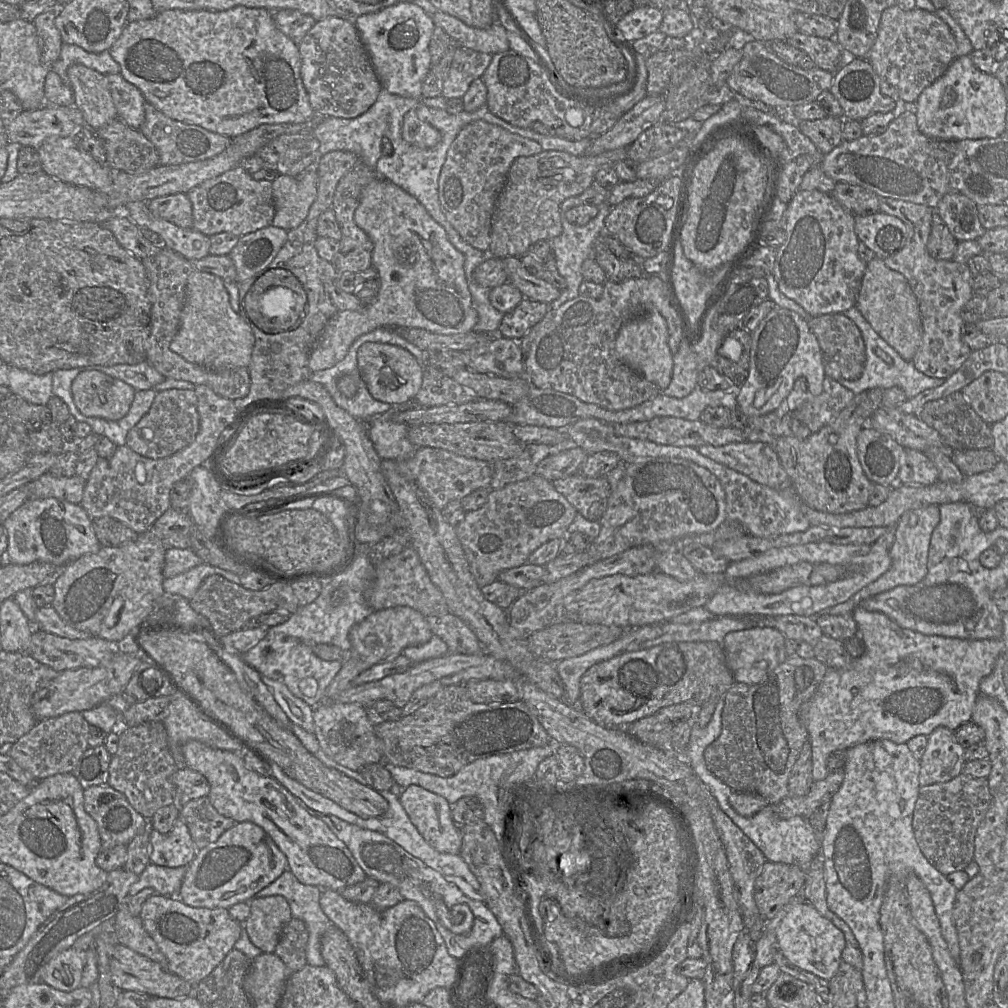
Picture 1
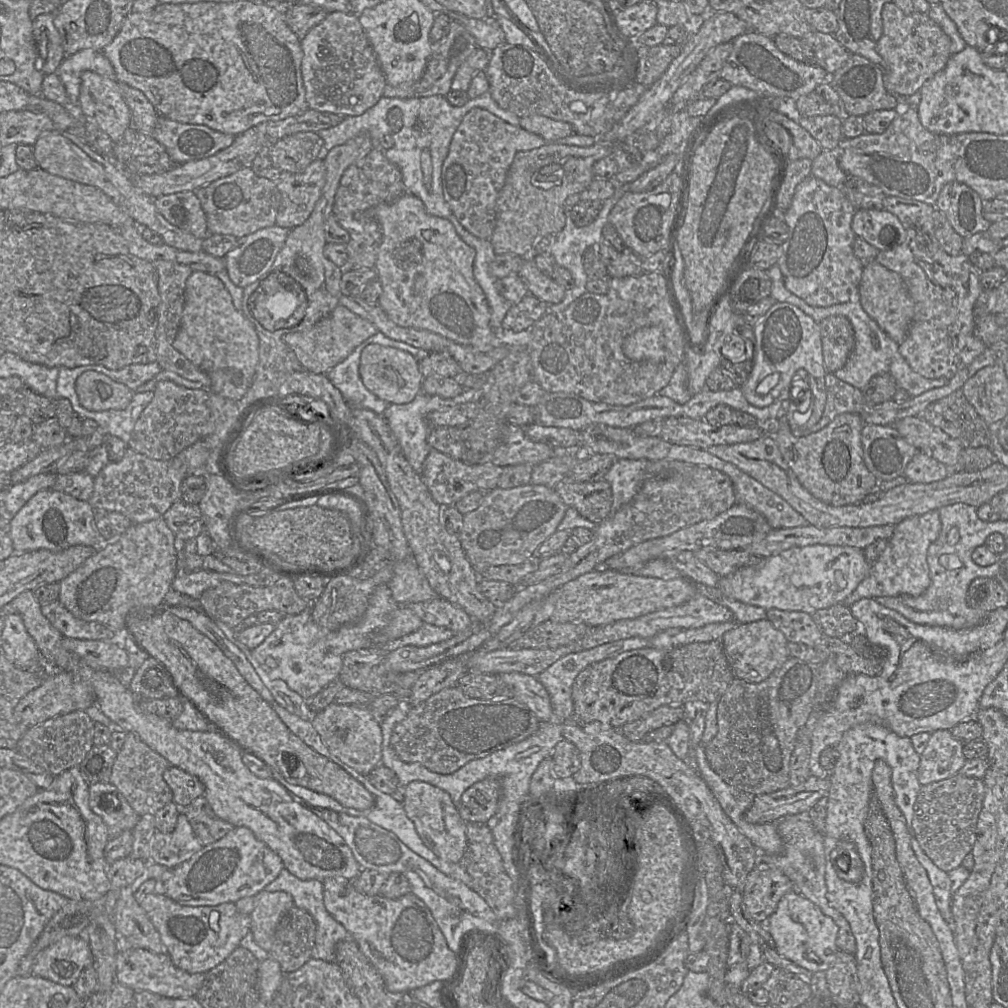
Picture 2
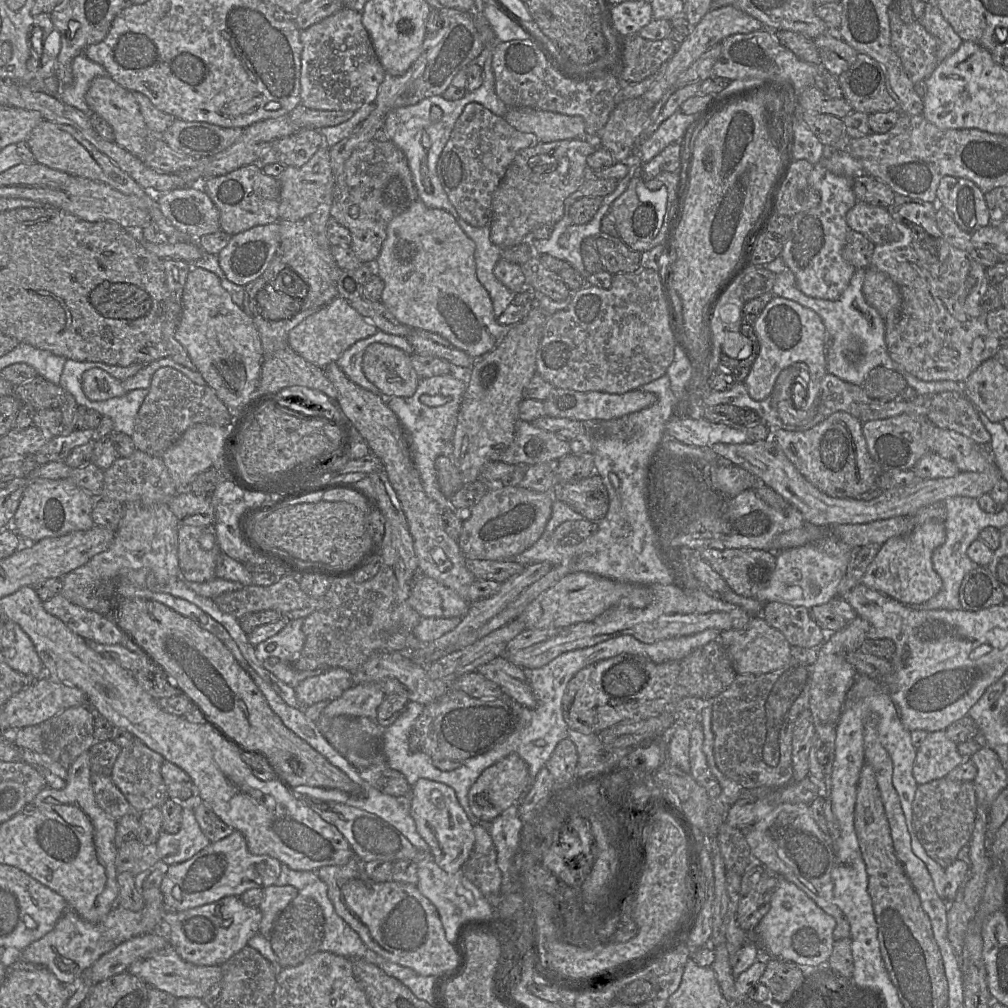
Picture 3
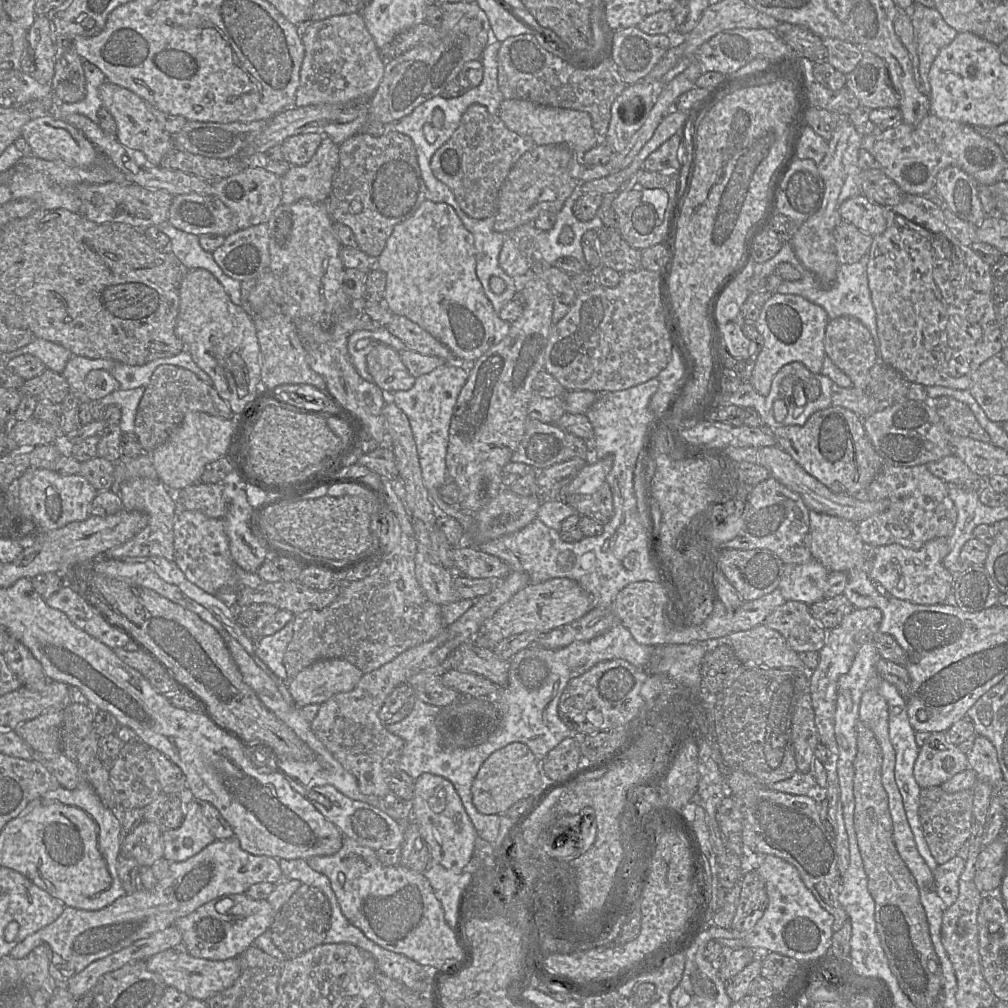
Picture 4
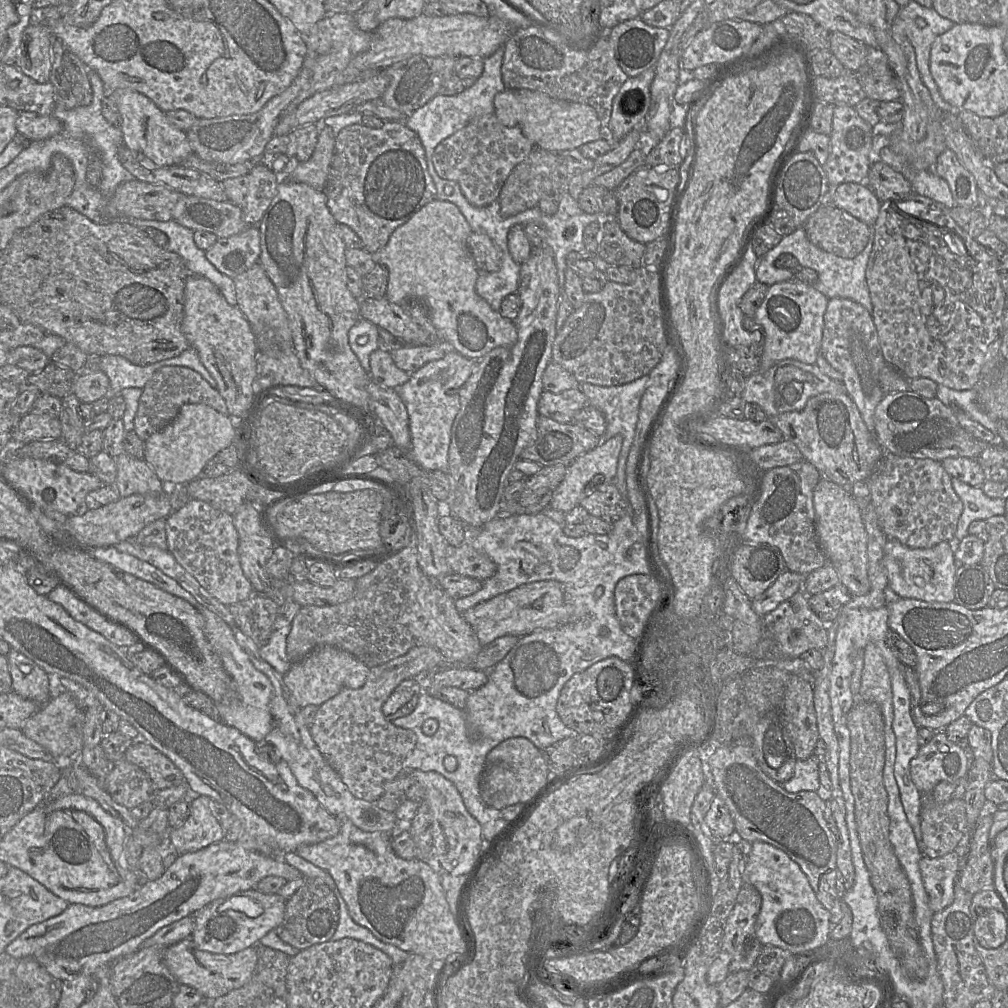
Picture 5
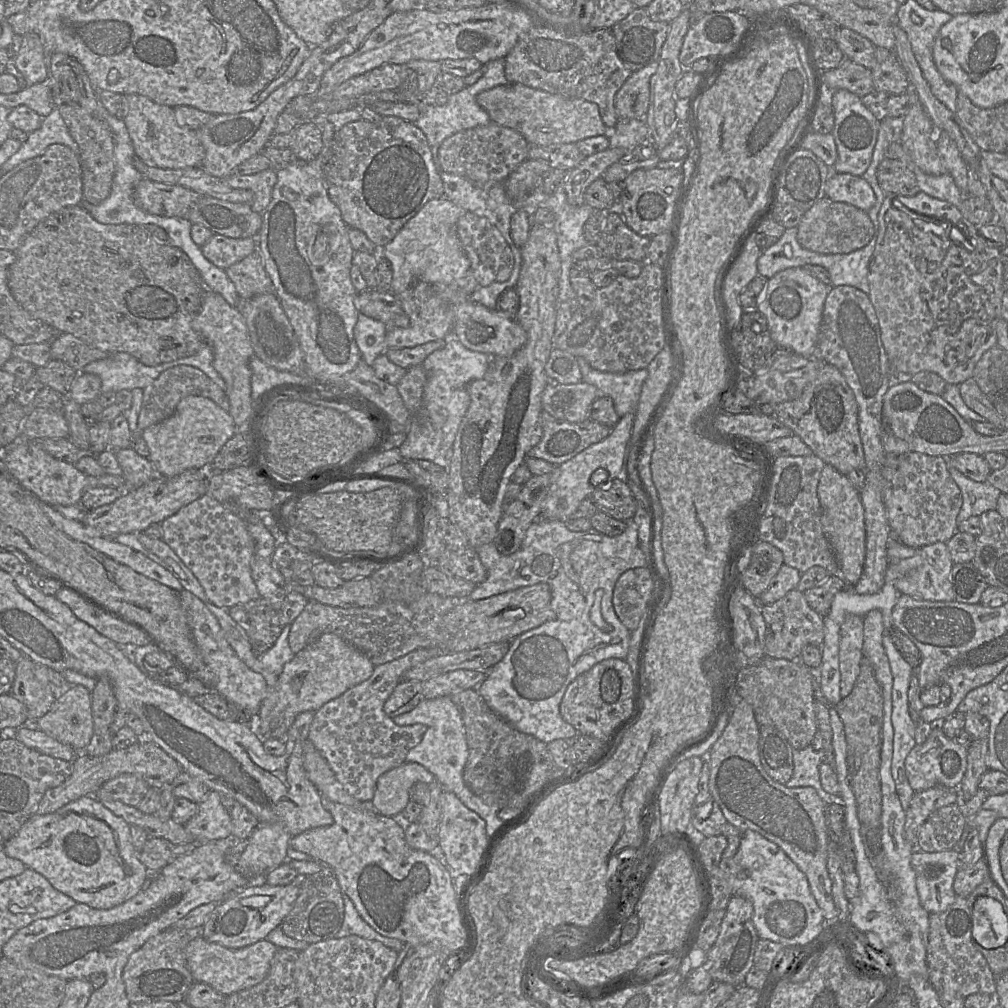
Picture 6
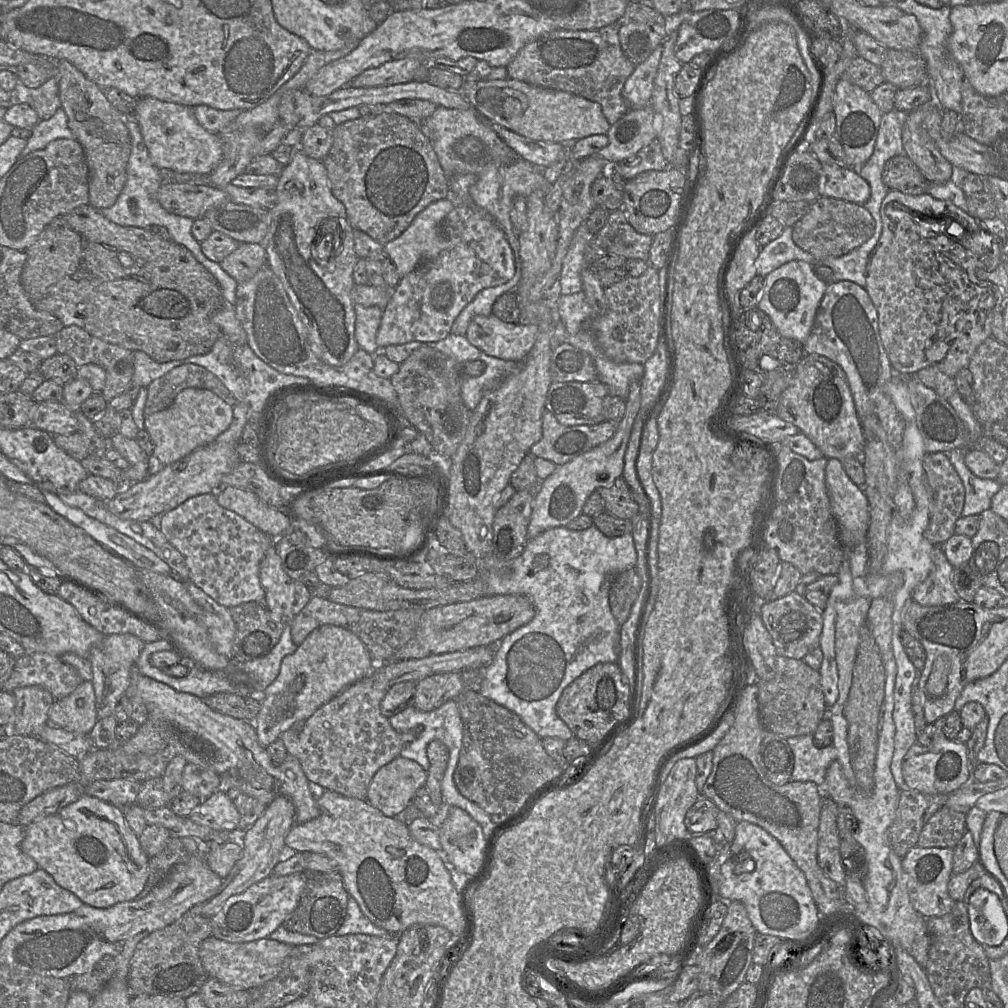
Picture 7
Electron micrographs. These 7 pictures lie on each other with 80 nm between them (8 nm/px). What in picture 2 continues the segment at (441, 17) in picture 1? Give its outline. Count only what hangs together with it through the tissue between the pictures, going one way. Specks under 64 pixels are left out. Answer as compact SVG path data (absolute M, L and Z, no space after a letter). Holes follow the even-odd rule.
M446 11L445 14L466 28L474 37L478 48L494 50L506 43L504 31L495 18L474 19L452 11Z

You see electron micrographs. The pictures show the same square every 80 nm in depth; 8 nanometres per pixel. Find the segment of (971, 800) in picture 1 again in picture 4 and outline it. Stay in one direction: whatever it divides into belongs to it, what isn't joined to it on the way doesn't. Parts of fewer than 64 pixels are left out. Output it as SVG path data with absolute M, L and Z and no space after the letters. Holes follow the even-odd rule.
M940 786L923 788L919 796L918 814L922 831L931 855L940 864L957 856L959 849L969 839L973 812L971 789L947 793Z

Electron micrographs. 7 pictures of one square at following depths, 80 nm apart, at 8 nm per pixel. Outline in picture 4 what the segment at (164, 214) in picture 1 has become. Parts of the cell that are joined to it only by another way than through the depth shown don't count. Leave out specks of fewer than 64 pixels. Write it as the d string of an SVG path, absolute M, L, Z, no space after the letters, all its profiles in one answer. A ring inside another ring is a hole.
M174 195L167 222L197 236L207 233L227 236L237 231L233 212L214 195Z

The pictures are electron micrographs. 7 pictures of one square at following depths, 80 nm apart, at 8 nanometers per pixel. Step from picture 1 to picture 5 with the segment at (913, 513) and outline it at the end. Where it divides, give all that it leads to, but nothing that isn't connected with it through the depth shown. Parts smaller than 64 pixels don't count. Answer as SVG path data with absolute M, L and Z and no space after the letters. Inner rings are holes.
M889 539L884 547L883 563L888 586L900 598L911 598L929 603L954 602L954 578L958 563L952 542L941 542L926 549L915 549Z

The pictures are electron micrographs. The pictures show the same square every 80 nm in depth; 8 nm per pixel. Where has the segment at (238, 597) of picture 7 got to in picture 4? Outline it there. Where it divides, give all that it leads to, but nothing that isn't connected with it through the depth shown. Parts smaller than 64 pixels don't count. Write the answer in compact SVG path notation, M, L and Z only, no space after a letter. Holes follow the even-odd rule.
M178 509L174 523L175 562L188 580L210 594L237 590L235 562L231 556L224 520L210 518L197 510Z

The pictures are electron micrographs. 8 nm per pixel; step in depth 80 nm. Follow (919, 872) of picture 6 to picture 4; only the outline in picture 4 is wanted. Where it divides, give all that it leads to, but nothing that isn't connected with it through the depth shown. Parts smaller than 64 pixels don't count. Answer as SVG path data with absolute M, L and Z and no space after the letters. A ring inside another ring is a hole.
M958 855L944 864L940 864L933 872L936 892L946 907L957 900L959 878L964 870L965 860Z

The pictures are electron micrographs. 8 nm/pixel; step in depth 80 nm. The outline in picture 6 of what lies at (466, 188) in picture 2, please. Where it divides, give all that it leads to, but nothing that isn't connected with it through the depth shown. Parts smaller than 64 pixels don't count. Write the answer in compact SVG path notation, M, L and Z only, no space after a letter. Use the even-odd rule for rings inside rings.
M491 122L464 130L445 139L437 151L441 172L465 177L482 188L504 183L509 174L528 158L529 143L516 130Z

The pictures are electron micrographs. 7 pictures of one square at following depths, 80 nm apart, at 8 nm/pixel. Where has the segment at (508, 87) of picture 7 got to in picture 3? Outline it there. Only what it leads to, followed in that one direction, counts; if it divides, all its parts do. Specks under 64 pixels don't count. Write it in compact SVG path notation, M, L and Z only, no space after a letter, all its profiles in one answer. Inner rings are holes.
M509 108L504 119L518 131L536 135L543 143L587 139L585 122L580 116L532 108Z

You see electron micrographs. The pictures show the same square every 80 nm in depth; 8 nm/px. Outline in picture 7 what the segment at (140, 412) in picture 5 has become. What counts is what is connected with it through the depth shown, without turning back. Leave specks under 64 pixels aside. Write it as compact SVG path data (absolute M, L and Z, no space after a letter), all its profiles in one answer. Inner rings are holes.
M188 363L177 366L160 378L155 379L147 386L147 399L144 406L144 417L166 409L174 401L177 394L185 388L208 389L219 396L227 404L234 406L237 401L226 386L209 370L203 366Z

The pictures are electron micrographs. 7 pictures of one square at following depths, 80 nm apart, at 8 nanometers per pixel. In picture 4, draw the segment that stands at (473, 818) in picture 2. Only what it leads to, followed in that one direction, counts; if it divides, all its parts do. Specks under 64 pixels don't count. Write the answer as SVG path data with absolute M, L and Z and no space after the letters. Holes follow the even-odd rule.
M512 742L493 752L481 765L472 783L472 801L482 814L504 814L519 800L533 796L543 782L541 762L527 745L522 742Z

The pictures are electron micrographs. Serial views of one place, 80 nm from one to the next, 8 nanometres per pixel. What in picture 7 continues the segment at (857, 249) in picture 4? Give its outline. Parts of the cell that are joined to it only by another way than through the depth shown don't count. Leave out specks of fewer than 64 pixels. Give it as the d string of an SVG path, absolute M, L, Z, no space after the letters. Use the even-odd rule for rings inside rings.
M820 196L811 203L807 214L795 223L792 238L798 247L820 261L840 257L861 246L873 236L874 229L875 221L864 205Z

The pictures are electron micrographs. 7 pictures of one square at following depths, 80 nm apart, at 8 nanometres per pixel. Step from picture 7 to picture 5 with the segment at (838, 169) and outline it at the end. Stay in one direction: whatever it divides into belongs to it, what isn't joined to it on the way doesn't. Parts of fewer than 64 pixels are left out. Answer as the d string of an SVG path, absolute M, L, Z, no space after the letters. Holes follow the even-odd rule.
M853 182L840 184L832 203L868 225L875 224L881 207L881 201L870 187Z

